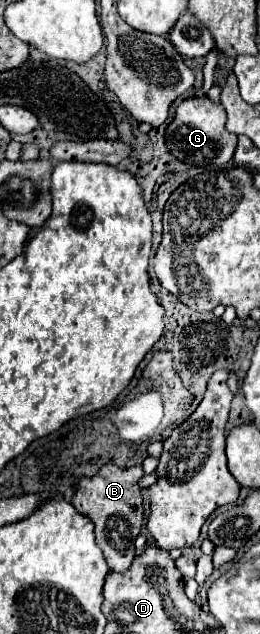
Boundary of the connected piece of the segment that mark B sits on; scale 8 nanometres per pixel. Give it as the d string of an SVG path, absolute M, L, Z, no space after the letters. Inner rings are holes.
M108 463L100 469L94 477L82 477L76 485L76 495L72 499L76 511L90 517L94 523L96 543L104 551L106 563L112 571L128 571L134 557L136 557L136 537L142 527L144 507L142 507L142 489L138 481L144 477L142 465L130 469L118 469L116 465Z

